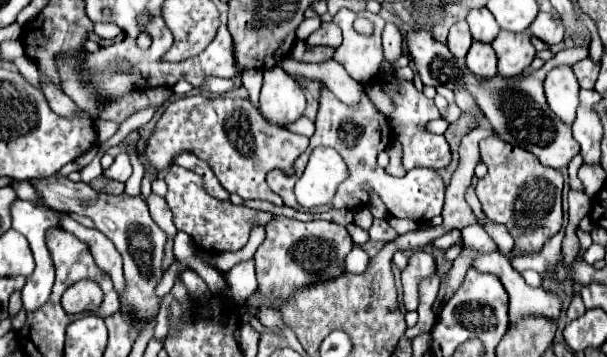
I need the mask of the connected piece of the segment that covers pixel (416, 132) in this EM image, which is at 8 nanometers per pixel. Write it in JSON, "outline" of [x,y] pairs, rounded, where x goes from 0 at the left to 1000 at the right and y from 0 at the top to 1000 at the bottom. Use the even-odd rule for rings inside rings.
{"outline":[[[626,207],[623,218],[629,218],[626,241],[633,246],[633,258],[652,291],[652,308],[643,325],[643,347],[646,347],[646,364],[649,364],[652,387],[666,409],[666,448],[662,448],[666,471],[679,476],[682,465],[705,465],[705,471],[731,471],[731,465],[738,465],[741,459],[741,409],[738,409],[735,387],[702,370],[702,347],[725,325],[715,280],[705,280],[695,258],[689,258],[682,246],[679,230],[656,224],[649,207]]]}

